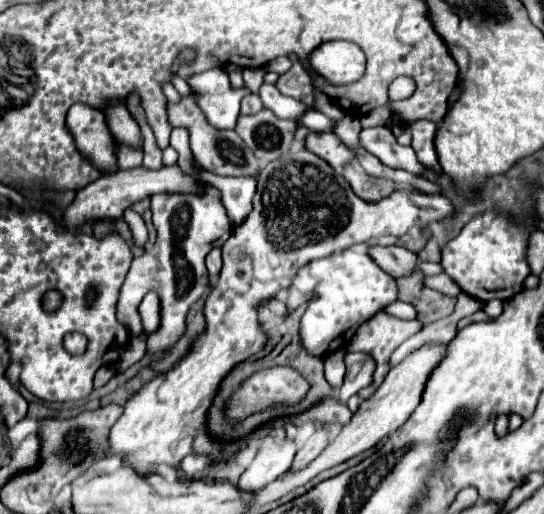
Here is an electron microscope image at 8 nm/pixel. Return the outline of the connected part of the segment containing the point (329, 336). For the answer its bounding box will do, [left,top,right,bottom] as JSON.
[300,248,398,356]

